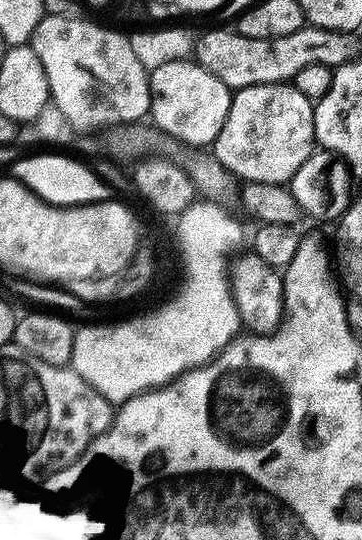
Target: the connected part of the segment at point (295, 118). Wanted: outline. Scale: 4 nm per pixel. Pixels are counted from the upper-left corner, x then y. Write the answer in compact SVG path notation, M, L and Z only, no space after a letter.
M292 83L256 84L246 88L238 88L232 93L229 102L227 122L219 130L212 145L212 155L234 177L242 176L242 181L254 184L280 184L292 180L303 166L308 156L314 155L315 137L313 134L314 101L309 100Z

